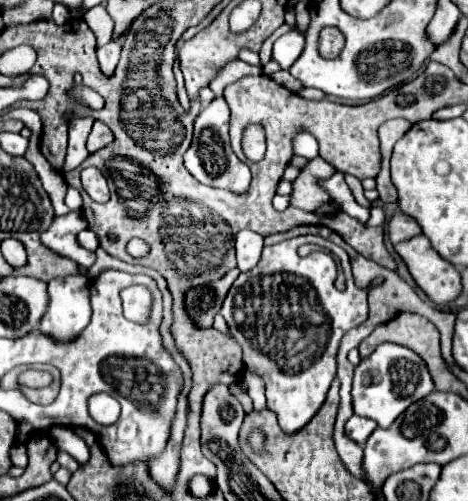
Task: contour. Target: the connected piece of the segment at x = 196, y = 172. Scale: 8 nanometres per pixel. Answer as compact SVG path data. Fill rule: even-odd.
M214 97L212 103L200 111L194 121L194 139L190 149L184 155L186 169L204 185L216 189L228 189L234 195L244 195L250 185L250 169L234 155L228 137L228 123L230 123L230 109L224 97Z

